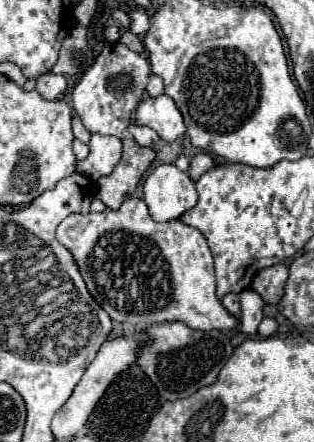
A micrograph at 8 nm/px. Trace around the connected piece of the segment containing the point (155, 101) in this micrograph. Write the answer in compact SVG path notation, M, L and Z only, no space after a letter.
M162 94L158 98L144 98L138 104L134 118L138 124L156 130L156 134L166 142L172 142L186 132L184 118L168 94Z

